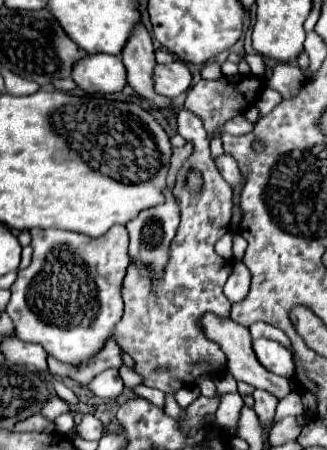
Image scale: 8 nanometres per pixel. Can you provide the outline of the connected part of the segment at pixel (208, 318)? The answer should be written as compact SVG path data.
M202 314L200 326L202 326L206 338L210 338L212 342L216 342L216 344L220 346L220 350L224 350L224 356L226 356L226 360L228 360L226 370L228 370L236 380L248 382L248 384L252 384L254 388L268 390L268 392L272 392L278 400L282 400L284 396L290 394L290 380L288 380L288 378L282 378L282 376L270 374L270 372L256 360L256 354L254 354L254 350L252 350L252 338L250 338L250 330L248 330L248 328L238 326L232 318L218 318L216 314Z

